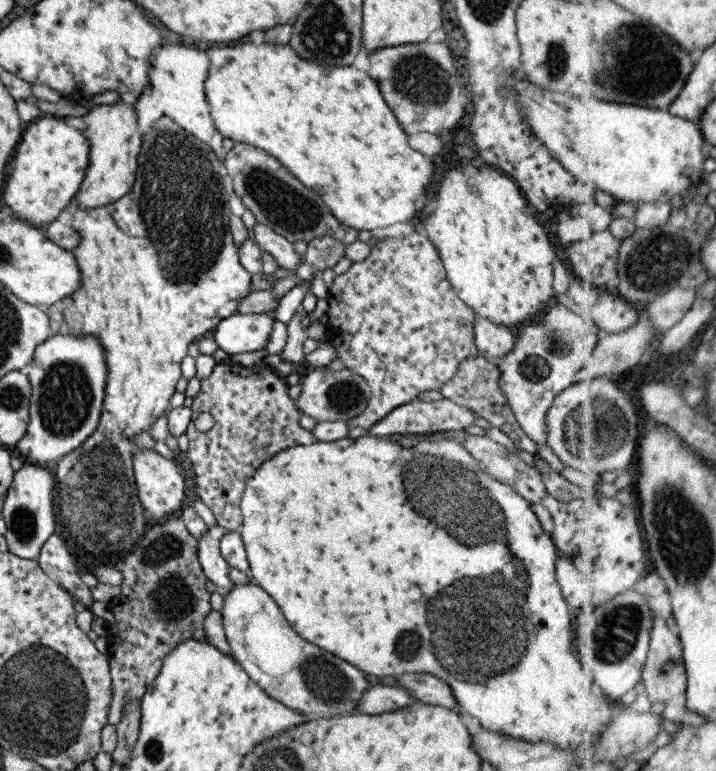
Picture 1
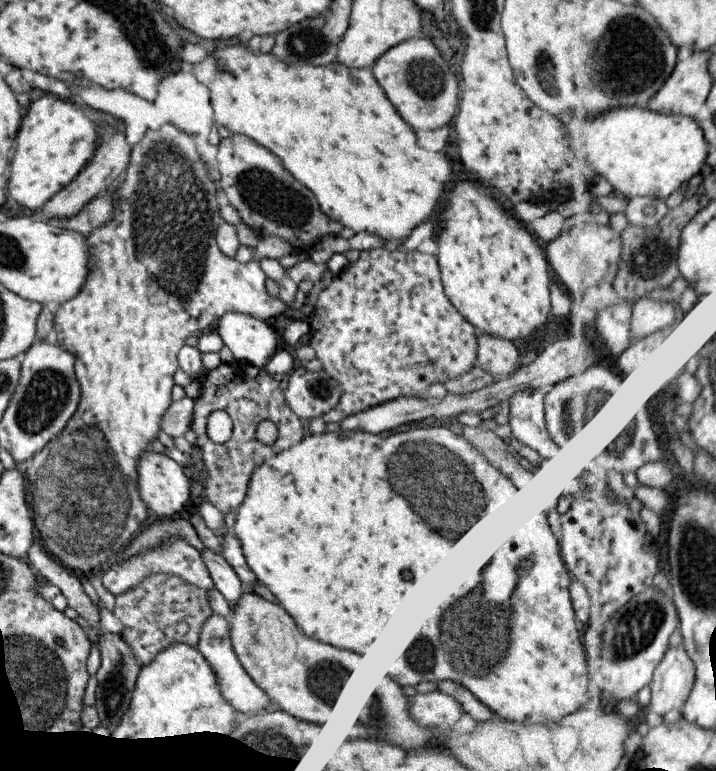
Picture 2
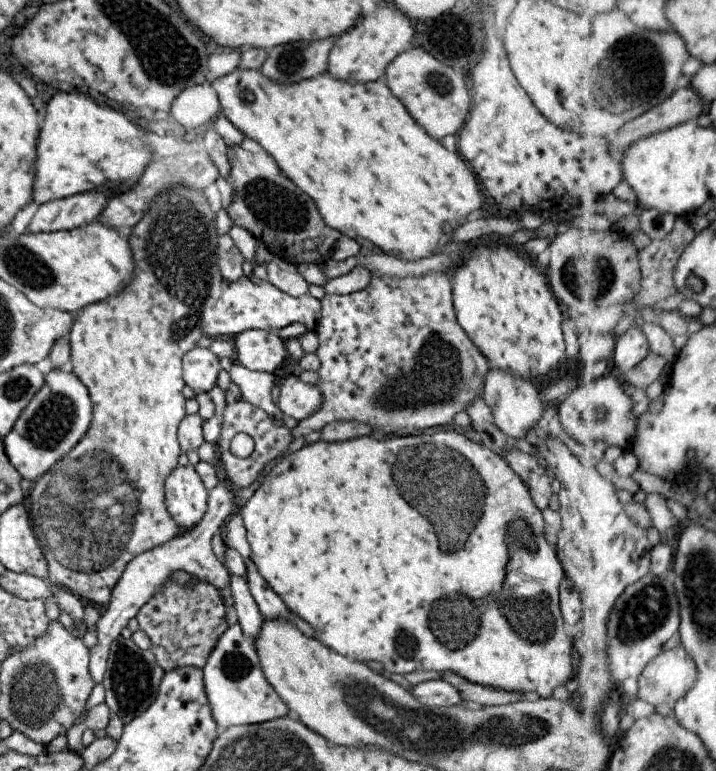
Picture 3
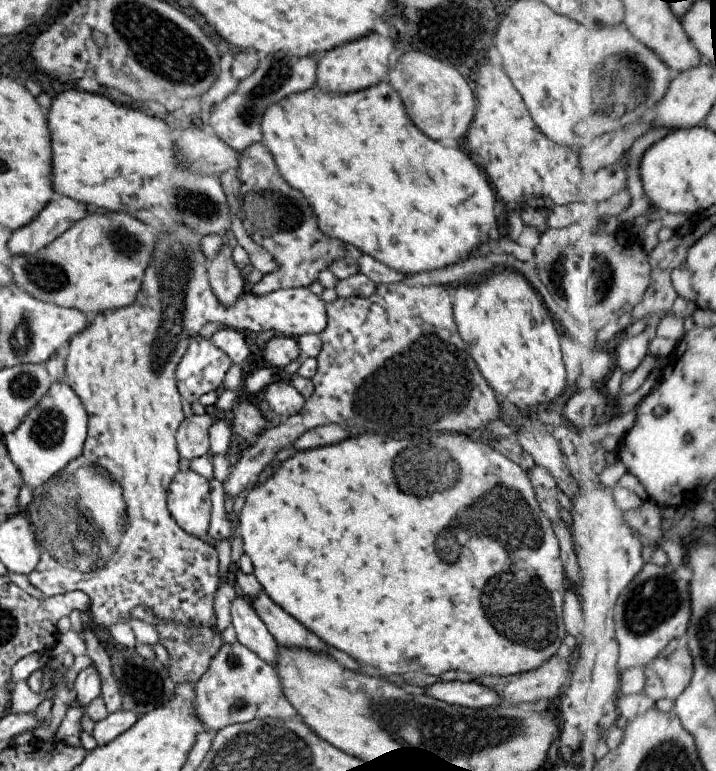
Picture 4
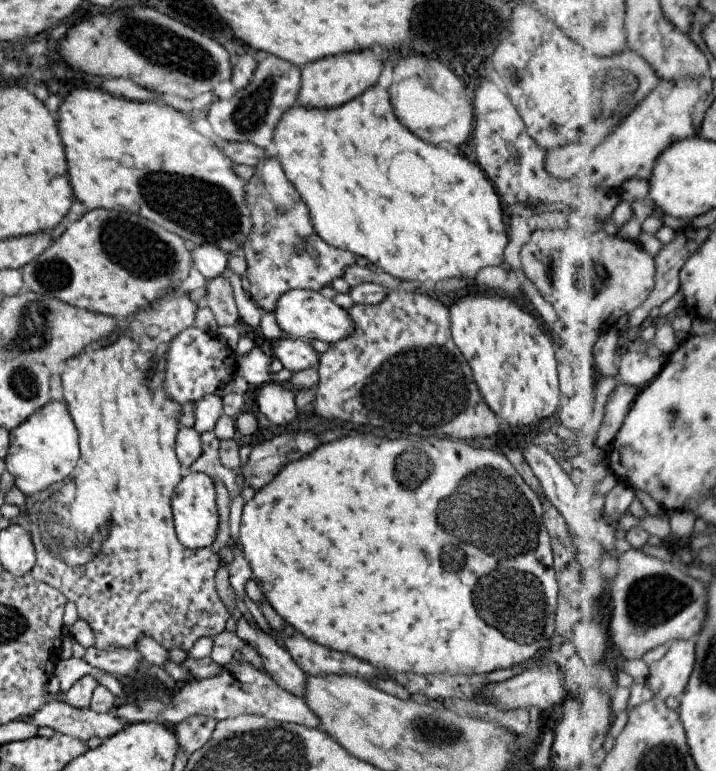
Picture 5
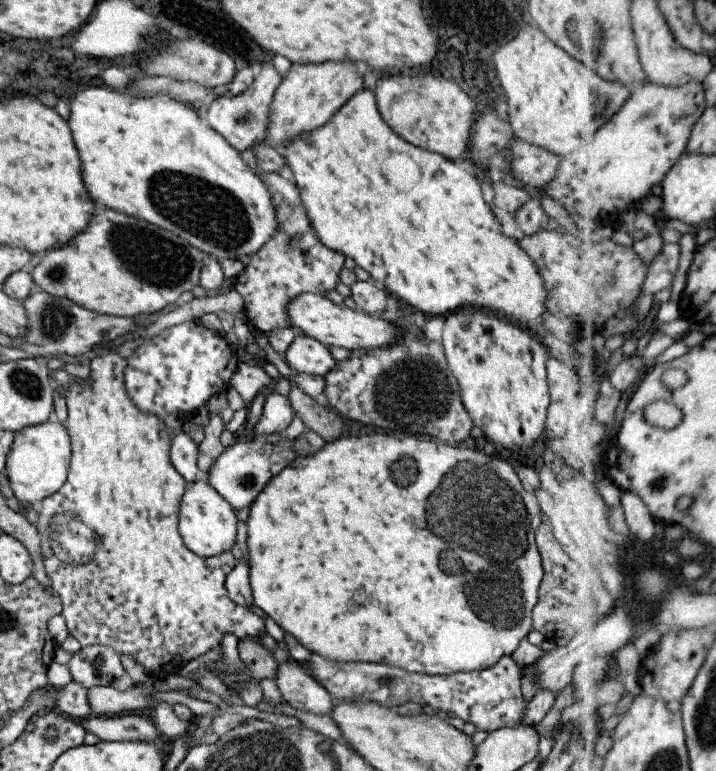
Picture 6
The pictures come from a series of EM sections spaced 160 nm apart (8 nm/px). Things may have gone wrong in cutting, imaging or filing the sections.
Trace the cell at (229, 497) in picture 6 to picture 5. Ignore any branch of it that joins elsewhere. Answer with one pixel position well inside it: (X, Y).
(265, 461)

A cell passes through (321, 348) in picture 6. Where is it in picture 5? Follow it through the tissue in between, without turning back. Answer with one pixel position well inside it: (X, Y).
(296, 355)

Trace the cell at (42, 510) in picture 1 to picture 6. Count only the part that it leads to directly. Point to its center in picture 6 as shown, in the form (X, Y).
(13, 561)

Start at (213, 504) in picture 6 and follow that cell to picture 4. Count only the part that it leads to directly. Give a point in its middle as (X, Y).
(188, 501)

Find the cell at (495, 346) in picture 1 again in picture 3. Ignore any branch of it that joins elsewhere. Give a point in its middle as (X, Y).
(515, 405)

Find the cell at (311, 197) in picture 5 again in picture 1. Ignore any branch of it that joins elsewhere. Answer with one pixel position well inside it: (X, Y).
(330, 126)

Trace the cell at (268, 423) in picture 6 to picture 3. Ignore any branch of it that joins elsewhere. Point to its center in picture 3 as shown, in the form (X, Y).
(298, 400)

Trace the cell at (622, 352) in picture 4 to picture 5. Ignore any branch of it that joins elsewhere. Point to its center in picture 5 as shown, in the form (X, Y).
(638, 368)

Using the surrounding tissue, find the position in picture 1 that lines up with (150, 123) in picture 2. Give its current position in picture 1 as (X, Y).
(159, 130)

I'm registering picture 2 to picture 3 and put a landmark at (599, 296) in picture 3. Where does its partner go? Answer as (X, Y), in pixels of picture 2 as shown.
(589, 288)

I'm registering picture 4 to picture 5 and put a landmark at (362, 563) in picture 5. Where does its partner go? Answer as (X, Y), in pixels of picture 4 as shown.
(362, 563)

